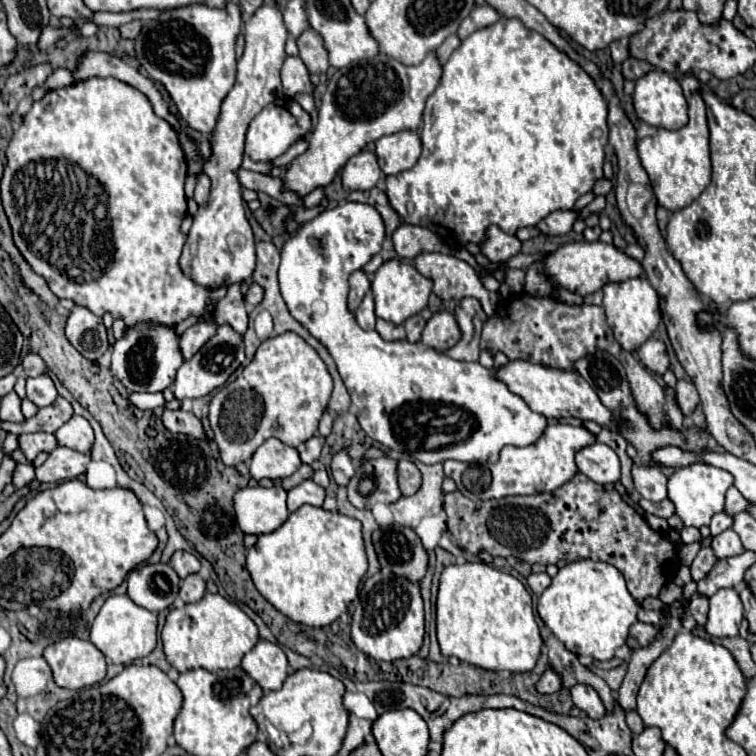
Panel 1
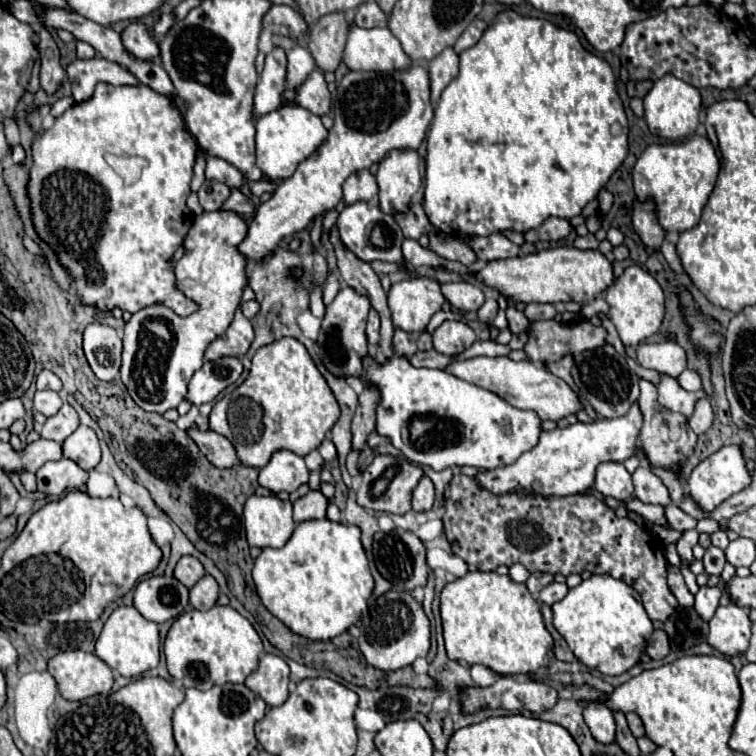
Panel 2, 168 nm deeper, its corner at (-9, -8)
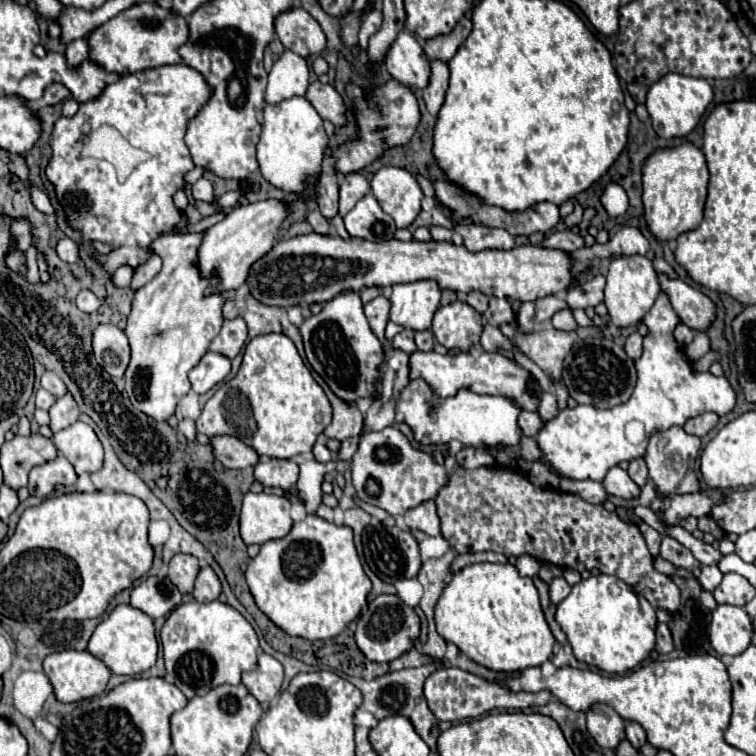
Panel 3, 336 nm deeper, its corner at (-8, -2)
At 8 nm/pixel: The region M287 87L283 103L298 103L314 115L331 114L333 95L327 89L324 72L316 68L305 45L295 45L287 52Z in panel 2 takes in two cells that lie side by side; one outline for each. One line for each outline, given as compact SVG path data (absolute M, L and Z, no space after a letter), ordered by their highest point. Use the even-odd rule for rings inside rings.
M295 45L287 52L287 87L283 95L283 103L294 102L294 90L303 83L311 71L316 68L315 61L311 57L305 45Z
M315 68L294 90L294 102L319 116L331 114L333 104L333 95L323 75L324 72Z

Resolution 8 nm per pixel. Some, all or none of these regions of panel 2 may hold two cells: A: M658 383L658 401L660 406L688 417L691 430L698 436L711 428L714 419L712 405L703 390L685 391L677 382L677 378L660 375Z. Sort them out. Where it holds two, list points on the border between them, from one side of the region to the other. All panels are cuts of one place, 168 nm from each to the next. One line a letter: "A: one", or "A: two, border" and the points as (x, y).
A: two, border (706, 397), (702, 396), (694, 404), (690, 417)

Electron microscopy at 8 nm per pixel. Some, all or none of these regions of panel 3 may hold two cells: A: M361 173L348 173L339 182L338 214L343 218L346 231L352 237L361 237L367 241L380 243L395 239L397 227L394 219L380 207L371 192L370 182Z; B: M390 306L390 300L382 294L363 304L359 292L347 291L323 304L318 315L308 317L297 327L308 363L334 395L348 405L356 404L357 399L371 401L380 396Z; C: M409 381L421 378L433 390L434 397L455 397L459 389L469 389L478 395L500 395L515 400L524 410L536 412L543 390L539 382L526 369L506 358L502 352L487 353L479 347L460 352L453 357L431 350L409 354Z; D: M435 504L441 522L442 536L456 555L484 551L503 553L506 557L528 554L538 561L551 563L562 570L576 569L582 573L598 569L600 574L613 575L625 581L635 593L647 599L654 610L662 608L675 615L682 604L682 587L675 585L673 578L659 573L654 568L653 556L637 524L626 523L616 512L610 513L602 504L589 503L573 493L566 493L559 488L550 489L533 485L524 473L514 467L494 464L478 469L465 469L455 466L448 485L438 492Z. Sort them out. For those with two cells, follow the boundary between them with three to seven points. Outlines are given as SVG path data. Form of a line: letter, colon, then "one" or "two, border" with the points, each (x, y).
A: two, border (371, 192), (368, 192), (343, 218)
B: two, border (363, 304), (363, 312), (369, 327), (383, 343)
C: one
D: one

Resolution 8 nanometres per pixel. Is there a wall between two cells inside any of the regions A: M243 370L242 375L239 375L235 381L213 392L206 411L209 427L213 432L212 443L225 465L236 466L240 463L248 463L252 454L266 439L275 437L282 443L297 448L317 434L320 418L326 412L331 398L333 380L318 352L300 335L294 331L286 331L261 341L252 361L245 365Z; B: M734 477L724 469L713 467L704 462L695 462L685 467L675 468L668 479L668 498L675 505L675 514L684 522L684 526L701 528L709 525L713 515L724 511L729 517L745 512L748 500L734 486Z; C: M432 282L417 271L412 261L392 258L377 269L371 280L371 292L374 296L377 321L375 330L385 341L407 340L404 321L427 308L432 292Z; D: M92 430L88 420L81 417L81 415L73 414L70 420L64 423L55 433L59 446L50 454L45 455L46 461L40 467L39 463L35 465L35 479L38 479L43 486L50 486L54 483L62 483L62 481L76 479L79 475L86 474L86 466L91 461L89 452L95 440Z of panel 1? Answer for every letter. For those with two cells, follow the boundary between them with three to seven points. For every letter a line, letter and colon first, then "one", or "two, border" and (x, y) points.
A: one
B: two, border (733, 484), (724, 495), (723, 510)
C: two, border (377, 318), (390, 322), (402, 324)
D: two, border (59, 446), (68, 446), (88, 454)

